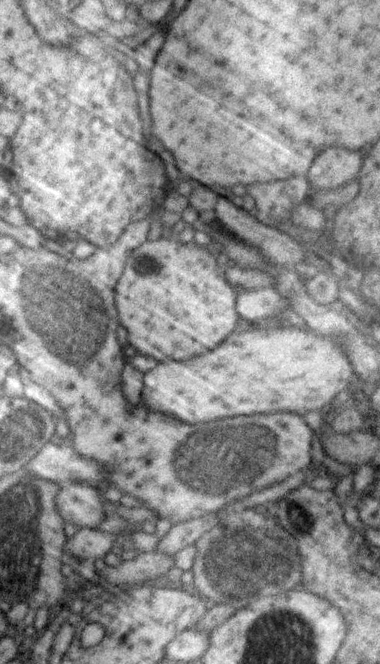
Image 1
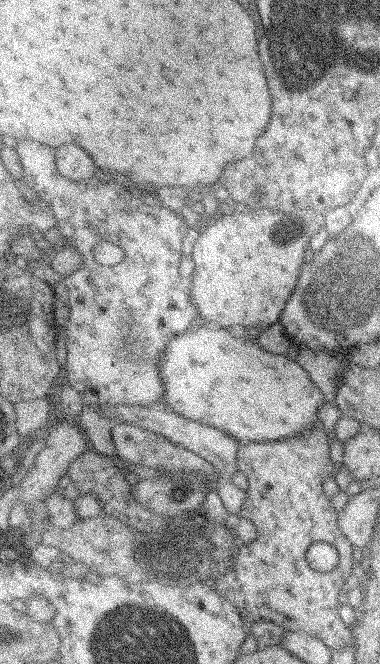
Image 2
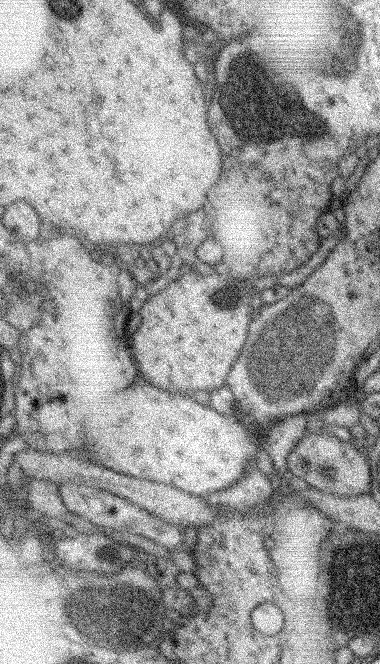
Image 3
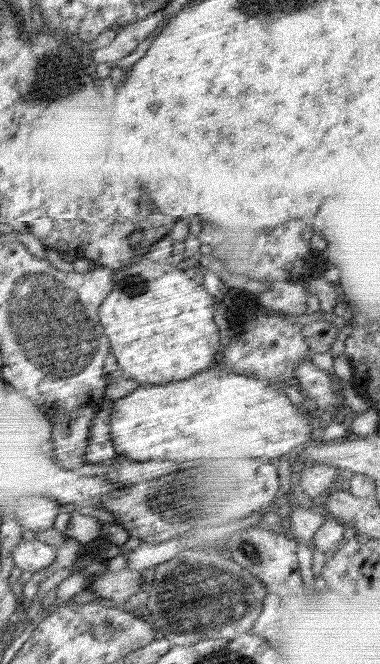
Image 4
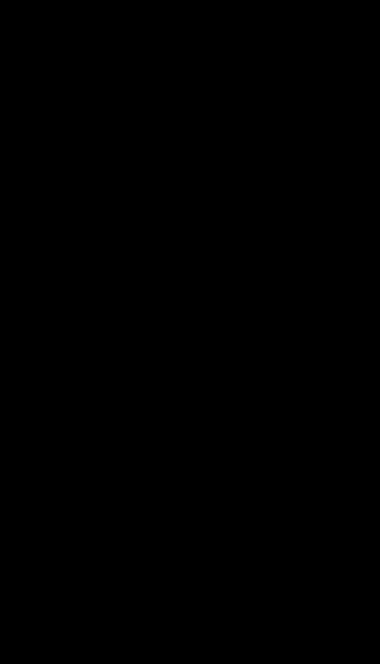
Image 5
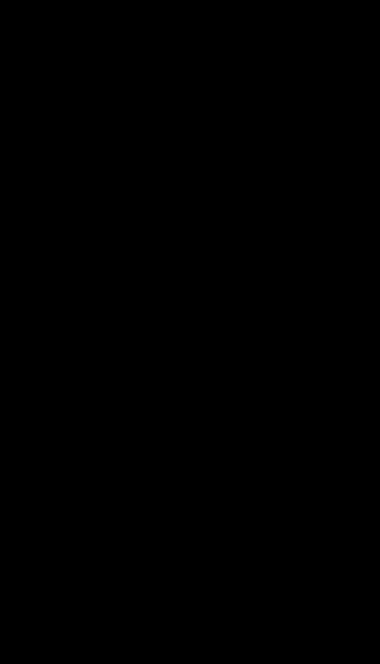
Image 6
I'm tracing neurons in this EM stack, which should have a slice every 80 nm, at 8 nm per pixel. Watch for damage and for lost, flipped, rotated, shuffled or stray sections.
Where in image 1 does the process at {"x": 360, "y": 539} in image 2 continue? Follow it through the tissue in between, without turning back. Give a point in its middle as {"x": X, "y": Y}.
{"x": 94, "y": 544}

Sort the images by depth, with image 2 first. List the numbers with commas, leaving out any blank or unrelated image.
2, 3, 4, 1

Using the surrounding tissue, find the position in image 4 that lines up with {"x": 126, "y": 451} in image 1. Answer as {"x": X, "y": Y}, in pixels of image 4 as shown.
{"x": 96, "y": 471}

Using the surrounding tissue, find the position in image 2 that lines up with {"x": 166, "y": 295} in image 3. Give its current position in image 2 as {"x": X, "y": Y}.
{"x": 217, "y": 236}

